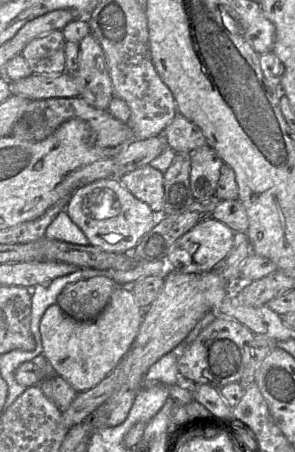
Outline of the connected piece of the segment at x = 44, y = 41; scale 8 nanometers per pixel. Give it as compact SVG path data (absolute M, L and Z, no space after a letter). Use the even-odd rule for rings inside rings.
M54 30L30 41L21 54L33 73L59 74L66 71L65 44L62 30Z

